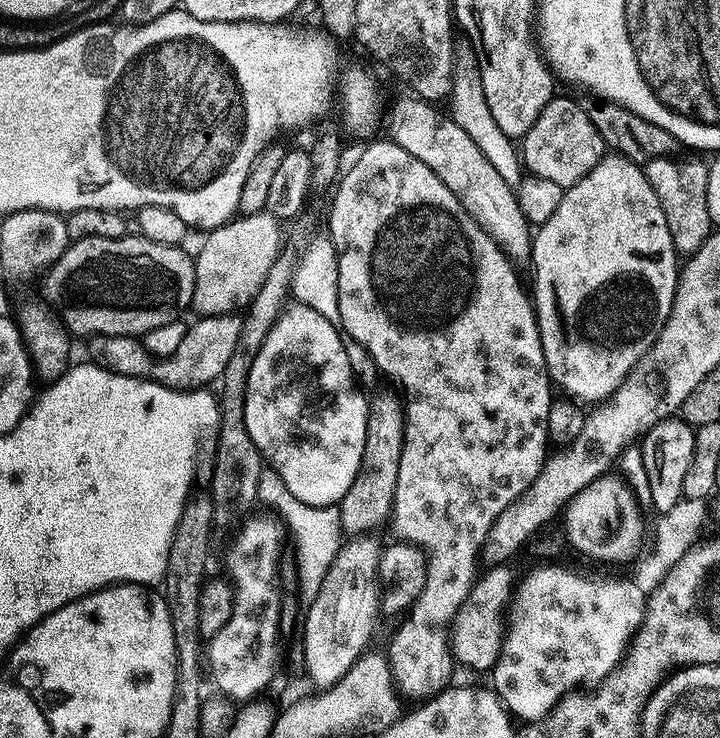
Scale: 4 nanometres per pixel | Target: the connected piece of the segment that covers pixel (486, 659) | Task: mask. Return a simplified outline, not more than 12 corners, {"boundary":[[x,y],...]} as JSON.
{"boundary":[[507,563],[477,579],[450,629],[453,657],[487,673],[514,596]]}

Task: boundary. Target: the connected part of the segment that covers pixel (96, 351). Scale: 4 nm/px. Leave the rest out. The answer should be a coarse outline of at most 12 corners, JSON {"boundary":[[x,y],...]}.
{"boundary":[[200,316],[174,354],[150,356],[134,336],[98,336],[91,359],[169,388],[219,381],[241,317]]}

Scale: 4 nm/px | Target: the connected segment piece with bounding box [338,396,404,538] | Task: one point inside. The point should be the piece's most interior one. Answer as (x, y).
(368, 502)

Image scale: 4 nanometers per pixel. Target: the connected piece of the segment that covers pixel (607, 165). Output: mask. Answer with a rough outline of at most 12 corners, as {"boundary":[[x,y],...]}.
{"boundary":[[605,154],[535,229],[549,381],[615,392],[675,304],[643,167]]}

